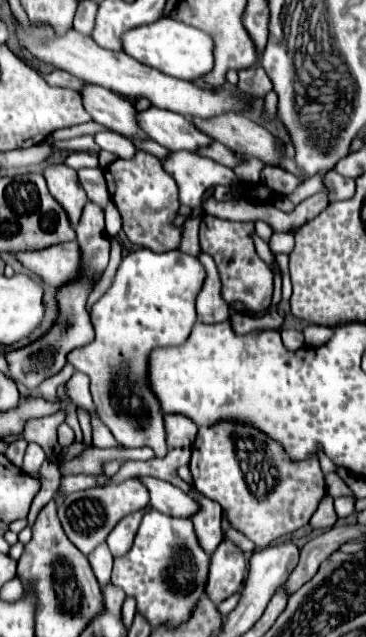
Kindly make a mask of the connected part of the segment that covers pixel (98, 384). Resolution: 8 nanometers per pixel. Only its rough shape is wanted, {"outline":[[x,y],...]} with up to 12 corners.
{"outline":[[123,257],[69,353],[123,447],[165,457],[147,355],[195,325],[205,267]]}

